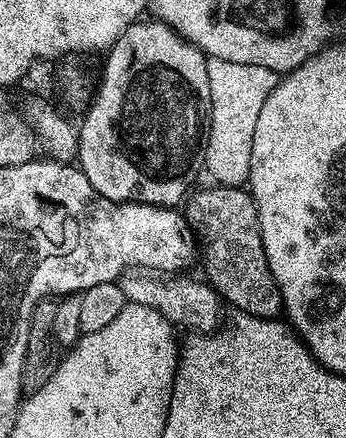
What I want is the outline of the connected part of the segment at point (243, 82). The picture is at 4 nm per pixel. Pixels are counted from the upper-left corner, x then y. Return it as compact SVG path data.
M207 59L209 76L209 125L207 149L203 152L206 173L211 173L221 186L242 187L247 182L251 167L253 128L257 128L257 116L261 104L269 100L277 76L261 64L233 64L233 60Z

